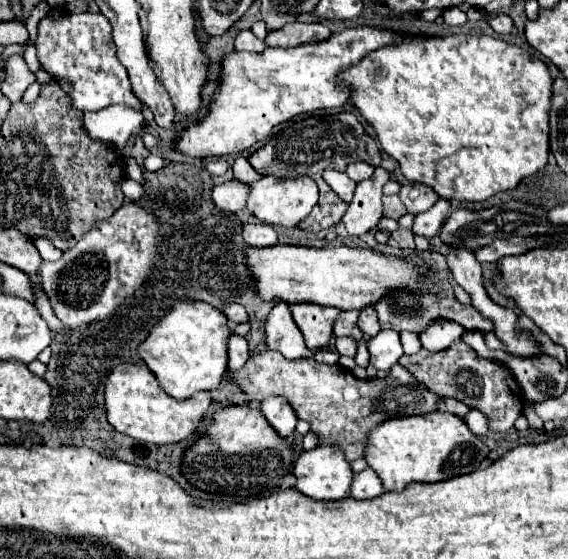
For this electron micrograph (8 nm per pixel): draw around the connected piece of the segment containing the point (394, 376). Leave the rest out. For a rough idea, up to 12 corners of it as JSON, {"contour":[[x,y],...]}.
{"contour":[[253,355],[229,377],[285,395],[319,445],[365,455],[383,421],[437,411],[403,365],[357,379],[313,357]]}

